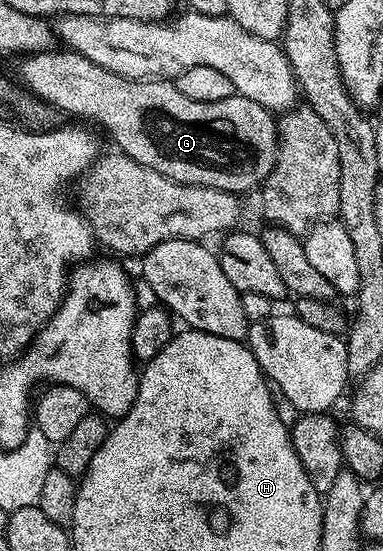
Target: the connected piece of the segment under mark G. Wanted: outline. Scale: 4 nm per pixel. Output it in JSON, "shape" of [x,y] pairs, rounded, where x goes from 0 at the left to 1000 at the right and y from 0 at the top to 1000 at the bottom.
{"shape":[[[185,89],[146,91],[97,93],[60,102],[50,109],[50,149],[70,163],[81,165],[97,180],[110,180],[117,187],[128,187],[133,194],[144,194],[149,203],[167,207],[170,201],[178,209],[201,209],[209,216],[232,216],[235,221],[253,223],[313,265],[305,269],[321,279],[337,281],[350,292],[360,292],[360,299],[381,299],[392,307],[423,314],[436,325],[452,325],[467,332],[493,332],[509,339],[556,339],[559,343],[580,343],[608,350],[648,347],[655,339],[661,343],[676,341],[687,334],[689,323],[715,307],[726,263],[731,261],[731,250],[721,245],[723,218],[715,214],[713,203],[702,201],[697,194],[674,191],[674,183],[653,183],[642,174],[619,171],[590,176],[590,183],[496,183],[496,176],[465,169],[457,149],[431,147],[418,140],[405,143],[332,143],[308,132],[287,132],[287,125],[266,125],[266,118],[245,118],[245,111],[214,103],[201,93]]]}

